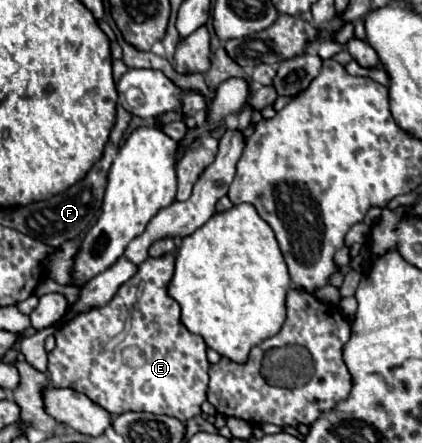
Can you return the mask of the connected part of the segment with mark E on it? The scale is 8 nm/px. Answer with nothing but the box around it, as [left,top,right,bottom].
[48,253,208,421]

